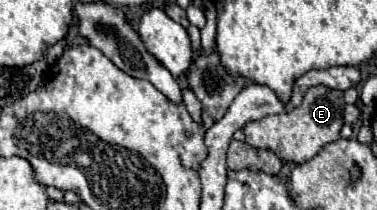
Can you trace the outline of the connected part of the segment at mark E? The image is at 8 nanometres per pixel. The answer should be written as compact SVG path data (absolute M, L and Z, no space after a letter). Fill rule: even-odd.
M312 86L306 90L304 100L298 108L286 112L286 114L268 114L260 120L250 120L244 126L246 142L256 148L270 148L278 154L278 158L286 162L302 164L316 156L326 144L336 142L340 138L340 128L344 112L344 96L340 90L330 90L326 86Z

